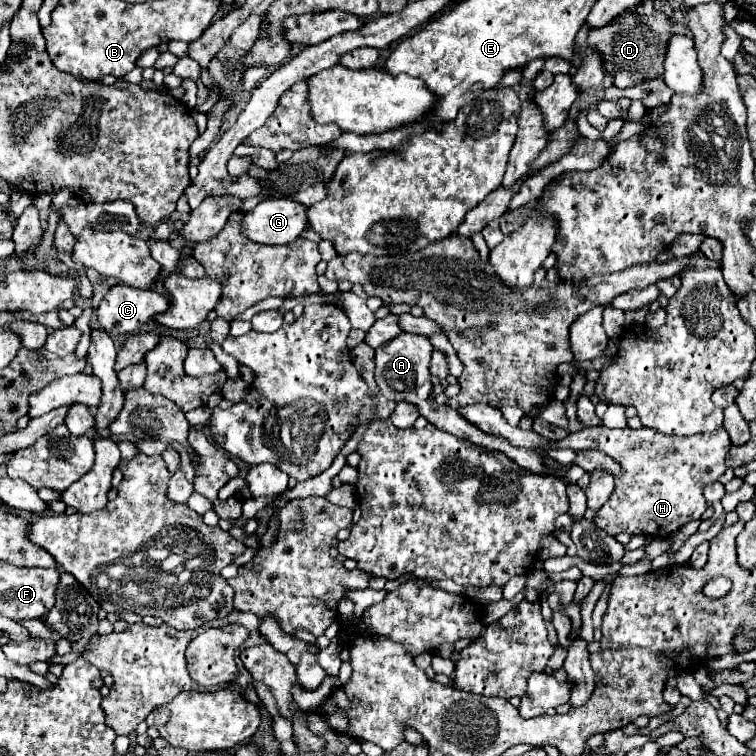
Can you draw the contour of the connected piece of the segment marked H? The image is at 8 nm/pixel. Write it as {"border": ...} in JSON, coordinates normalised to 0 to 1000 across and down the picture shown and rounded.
{"border":[[[624,534],[606,542],[622,561],[632,563],[643,574],[653,574],[677,585],[677,590],[720,601],[725,593],[757,593],[757,595],[794,595],[810,603],[823,614],[825,627],[813,630],[813,646],[807,661],[788,677],[786,693],[802,701],[807,709],[817,704],[854,706],[865,712],[884,712],[905,693],[923,688],[937,667],[929,656],[929,646],[939,638],[947,638],[958,622],[958,606],[968,590],[960,566],[950,566],[942,574],[918,574],[918,577],[886,577],[865,566],[825,566],[810,569],[802,563],[770,566],[767,571],[751,574],[746,582],[728,585],[706,569],[690,569],[688,563],[675,563],[661,542],[643,534]]]}

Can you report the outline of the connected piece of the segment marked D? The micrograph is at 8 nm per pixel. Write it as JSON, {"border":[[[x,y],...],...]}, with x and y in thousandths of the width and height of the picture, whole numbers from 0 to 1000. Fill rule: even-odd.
{"border":[[[828,13],[807,29],[807,34],[796,34],[796,40],[780,40],[775,58],[783,66],[796,71],[796,85],[807,98],[812,98],[815,116],[841,114],[844,108],[854,108],[862,103],[876,103],[876,87],[881,79],[881,61],[889,50],[892,26],[881,21],[876,13],[865,13],[860,21],[854,19],[828,19]]]}

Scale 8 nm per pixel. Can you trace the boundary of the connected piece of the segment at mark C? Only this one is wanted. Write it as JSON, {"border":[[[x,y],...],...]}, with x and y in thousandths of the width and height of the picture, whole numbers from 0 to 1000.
{"border":[[[153,376],[135,394],[127,415],[132,431],[146,444],[169,444],[220,410],[222,394],[206,384],[177,384],[172,378]]]}

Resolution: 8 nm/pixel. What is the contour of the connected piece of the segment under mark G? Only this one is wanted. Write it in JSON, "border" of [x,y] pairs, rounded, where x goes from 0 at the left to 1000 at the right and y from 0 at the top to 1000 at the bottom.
{"border":[[[365,262],[365,265],[347,265],[336,278],[325,280],[320,294],[320,307],[344,323],[384,323],[389,320],[405,302],[407,302],[407,272],[389,267],[386,262]]]}

